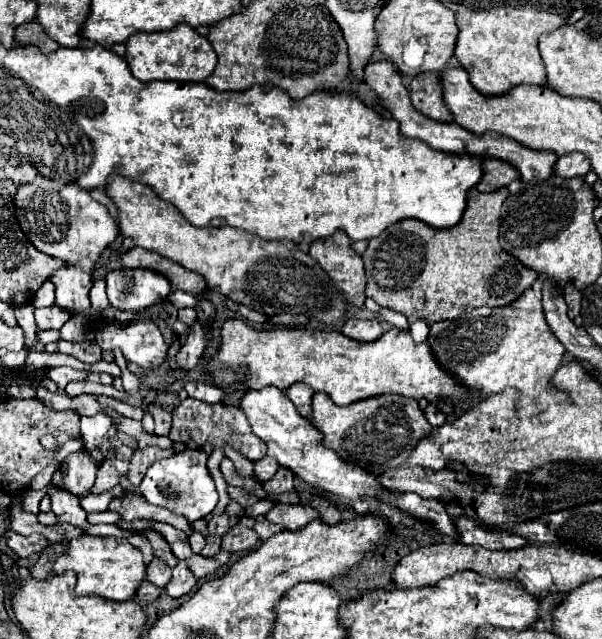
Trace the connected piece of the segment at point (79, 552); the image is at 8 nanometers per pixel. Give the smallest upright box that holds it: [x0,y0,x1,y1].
[53,534,145,602]

